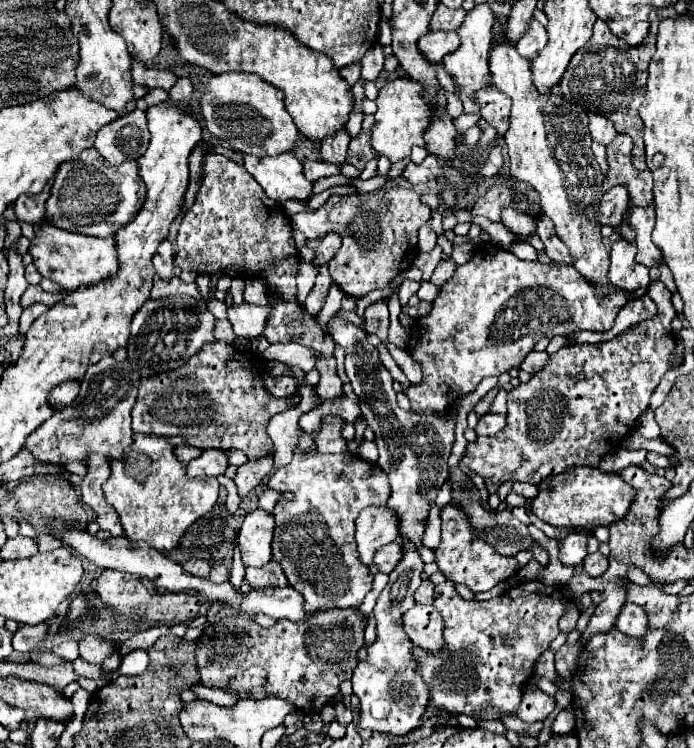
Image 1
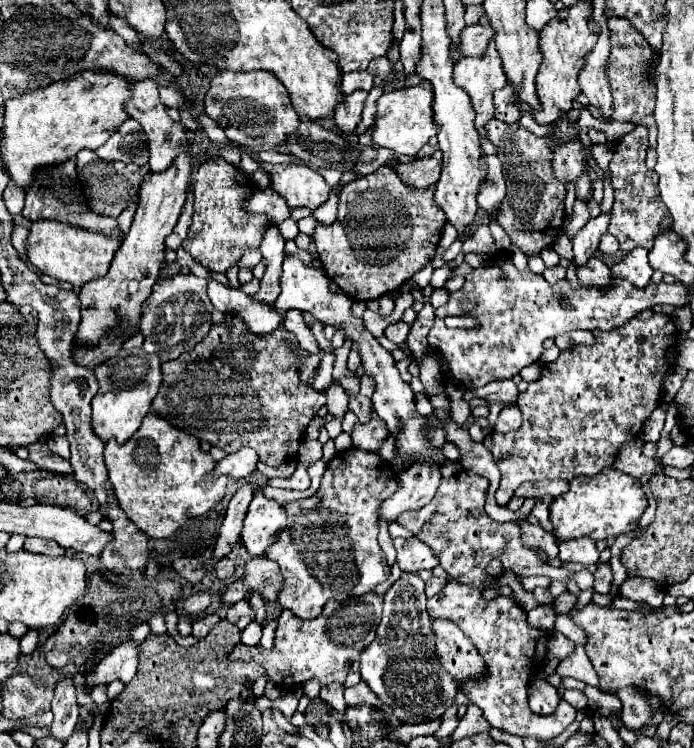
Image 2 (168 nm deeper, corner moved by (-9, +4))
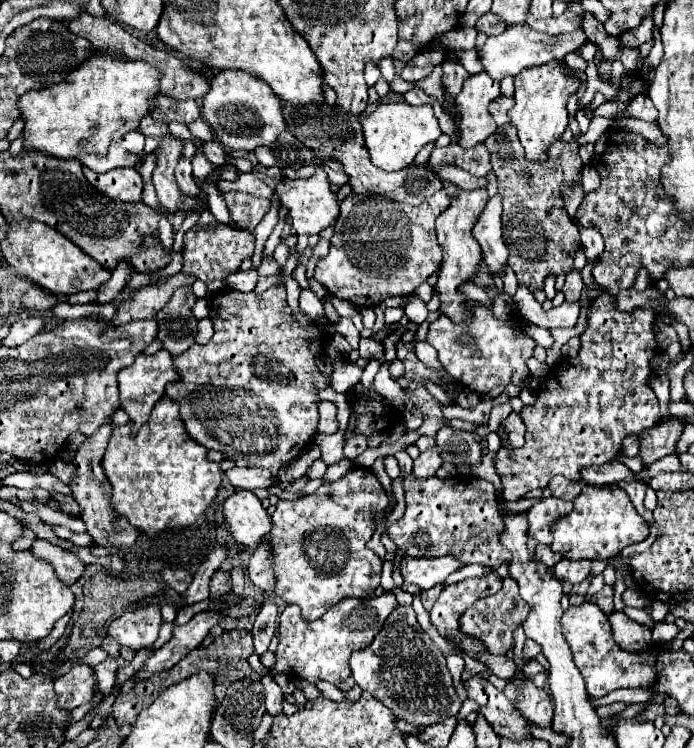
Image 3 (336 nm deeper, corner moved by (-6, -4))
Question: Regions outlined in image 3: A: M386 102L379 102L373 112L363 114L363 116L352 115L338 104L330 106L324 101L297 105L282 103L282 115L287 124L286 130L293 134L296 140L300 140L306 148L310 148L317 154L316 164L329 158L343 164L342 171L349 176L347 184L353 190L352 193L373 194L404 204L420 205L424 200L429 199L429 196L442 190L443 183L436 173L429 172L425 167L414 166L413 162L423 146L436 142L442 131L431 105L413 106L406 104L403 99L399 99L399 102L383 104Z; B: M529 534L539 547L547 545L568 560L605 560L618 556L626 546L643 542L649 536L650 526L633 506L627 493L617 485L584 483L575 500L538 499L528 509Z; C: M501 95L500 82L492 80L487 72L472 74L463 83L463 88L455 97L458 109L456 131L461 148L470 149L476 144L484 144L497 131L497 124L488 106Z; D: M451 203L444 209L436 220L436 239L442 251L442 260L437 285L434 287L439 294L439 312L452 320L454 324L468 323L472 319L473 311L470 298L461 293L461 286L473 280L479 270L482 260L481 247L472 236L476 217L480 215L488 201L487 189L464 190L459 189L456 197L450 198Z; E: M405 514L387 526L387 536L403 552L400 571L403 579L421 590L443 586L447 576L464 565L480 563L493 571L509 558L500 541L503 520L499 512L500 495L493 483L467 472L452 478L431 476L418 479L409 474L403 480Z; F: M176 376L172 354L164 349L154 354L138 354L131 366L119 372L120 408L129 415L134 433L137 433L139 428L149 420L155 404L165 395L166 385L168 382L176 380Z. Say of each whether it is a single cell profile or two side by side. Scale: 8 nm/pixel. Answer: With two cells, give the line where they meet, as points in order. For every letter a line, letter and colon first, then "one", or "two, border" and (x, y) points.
A: two, border (361, 116), (364, 145), (375, 165), (386, 171), (412, 165)
B: two, border (573, 501), (571, 511), (551, 525), (550, 546)
C: one
D: one
E: two, border (404, 555), (413, 557), (450, 555), (463, 565)
F: one

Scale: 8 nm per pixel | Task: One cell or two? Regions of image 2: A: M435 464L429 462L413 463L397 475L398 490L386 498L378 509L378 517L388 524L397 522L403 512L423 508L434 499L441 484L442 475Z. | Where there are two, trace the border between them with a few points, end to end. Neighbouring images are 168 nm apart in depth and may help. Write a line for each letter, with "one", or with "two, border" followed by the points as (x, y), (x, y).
A: one

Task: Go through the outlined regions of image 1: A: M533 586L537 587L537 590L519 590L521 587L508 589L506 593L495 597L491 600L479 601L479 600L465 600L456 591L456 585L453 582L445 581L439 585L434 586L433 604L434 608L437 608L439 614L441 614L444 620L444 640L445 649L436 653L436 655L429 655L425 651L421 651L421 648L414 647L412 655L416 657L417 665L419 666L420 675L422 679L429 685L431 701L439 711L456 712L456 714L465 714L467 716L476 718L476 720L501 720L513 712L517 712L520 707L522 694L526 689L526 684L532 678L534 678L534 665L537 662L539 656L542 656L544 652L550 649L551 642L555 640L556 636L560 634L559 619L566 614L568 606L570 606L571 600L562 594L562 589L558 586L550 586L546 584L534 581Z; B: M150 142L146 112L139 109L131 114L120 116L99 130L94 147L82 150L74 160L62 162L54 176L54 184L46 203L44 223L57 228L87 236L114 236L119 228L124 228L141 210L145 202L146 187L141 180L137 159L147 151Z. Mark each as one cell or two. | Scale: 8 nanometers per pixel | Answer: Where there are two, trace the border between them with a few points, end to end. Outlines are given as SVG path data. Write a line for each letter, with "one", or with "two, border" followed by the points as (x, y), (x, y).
A: one
B: two, border (94, 146), (94, 149), (108, 163), (113, 165), (120, 164), (126, 160), (135, 161)

